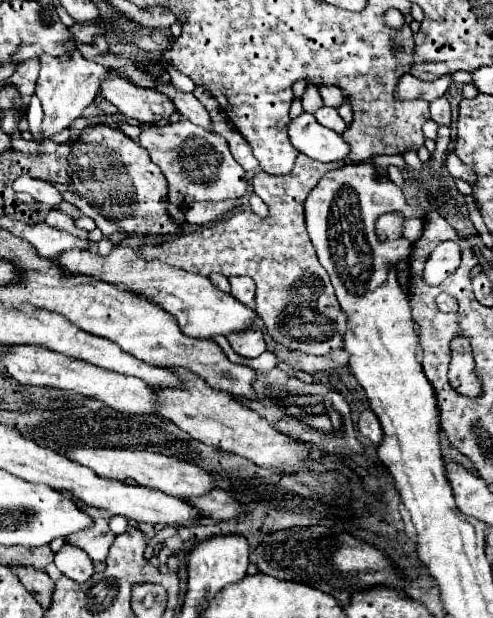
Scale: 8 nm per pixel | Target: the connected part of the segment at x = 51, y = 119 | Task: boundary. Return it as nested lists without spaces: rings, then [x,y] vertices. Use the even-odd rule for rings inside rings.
[[[77,51],[66,53],[62,57],[50,55],[40,57],[40,77],[36,81],[36,95],[40,97],[44,109],[44,121],[40,125],[42,141],[50,139],[62,129],[68,129],[82,115],[82,111],[98,95],[98,81],[102,81],[106,73],[108,69],[102,69],[100,65],[86,61]]]

